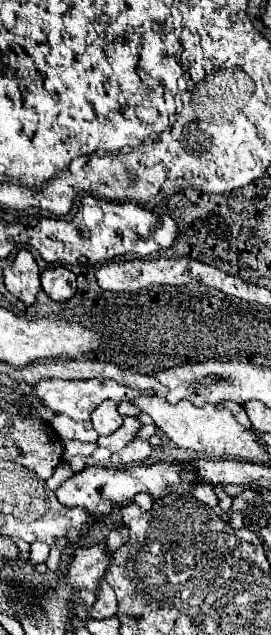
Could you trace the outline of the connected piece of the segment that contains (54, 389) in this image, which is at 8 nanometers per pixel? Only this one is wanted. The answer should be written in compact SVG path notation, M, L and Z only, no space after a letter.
M40 379L32 387L34 387L32 393L40 399L40 403L44 407L48 407L54 413L64 413L64 415L68 415L72 419L78 419L78 421L88 421L90 413L94 411L94 407L98 403L102 403L104 399L112 399L112 401L120 403L120 401L128 401L128 399L140 395L138 391L128 389L128 387L124 387L124 385L116 383L116 381L102 383L102 379L88 379L88 381L76 381L76 379L72 379L72 381L64 381L64 379Z

